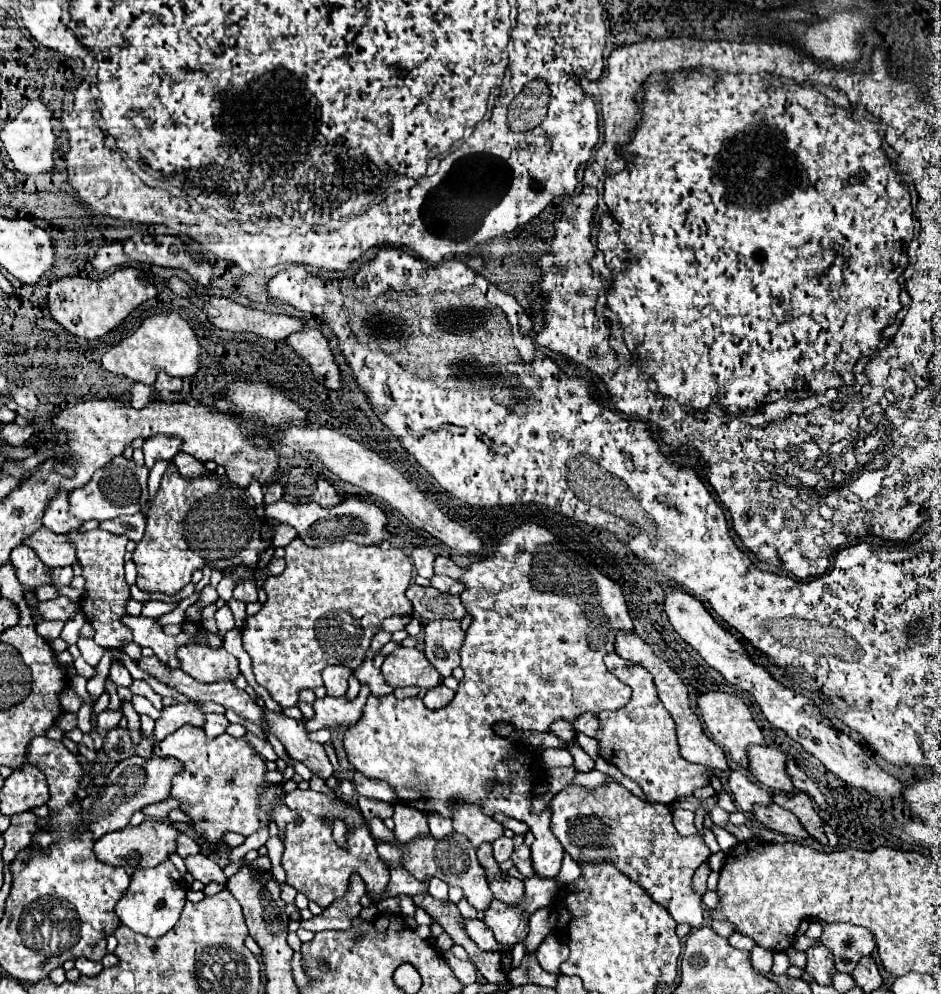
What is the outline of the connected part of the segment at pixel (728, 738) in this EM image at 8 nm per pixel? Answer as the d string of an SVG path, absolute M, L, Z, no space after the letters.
M706 693L706 695L698 697L698 711L702 715L704 727L706 727L708 735L712 737L712 741L716 745L720 745L738 765L748 767L746 747L748 745L764 745L762 731L754 723L748 705L740 697L736 697L736 695L728 695L728 693Z

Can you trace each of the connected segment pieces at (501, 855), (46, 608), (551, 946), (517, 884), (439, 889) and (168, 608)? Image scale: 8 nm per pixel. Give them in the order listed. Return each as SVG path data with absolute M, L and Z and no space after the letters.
M500 837L500 839L496 839L494 843L494 859L500 863L500 861L506 861L506 859L510 859L510 855L512 855L512 849L514 849L514 843L512 843L512 839L508 839L508 837Z
M56 597L52 601L38 603L38 611L46 621L68 621L78 613L78 605L68 597Z
M550 933L536 949L536 959L540 967L548 973L558 973L558 967L566 957L568 957L568 945L554 933Z
M502 877L490 881L490 891L496 899L500 899L506 905L518 905L524 897L524 881L514 877Z
M432 879L428 885L428 893L436 899L448 899L448 885L442 879Z
M146 601L141 611L141 615L149 618L157 618L163 614L169 613L176 609L178 603L166 603L162 601Z

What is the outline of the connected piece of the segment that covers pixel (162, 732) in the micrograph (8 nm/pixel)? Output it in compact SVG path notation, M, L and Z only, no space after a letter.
M174 703L170 707L164 707L160 719L156 721L154 737L162 741L164 737L168 737L170 733L174 733L184 725L194 725L194 727L204 725L204 713L194 703L186 703L186 705Z

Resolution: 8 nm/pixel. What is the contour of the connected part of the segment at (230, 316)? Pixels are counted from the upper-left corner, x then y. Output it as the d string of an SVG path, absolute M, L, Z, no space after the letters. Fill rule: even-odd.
M194 297L194 303L206 313L210 323L218 329L232 333L254 333L262 339L282 341L290 333L304 329L304 321L268 321L276 317L268 311L248 309L224 297Z

